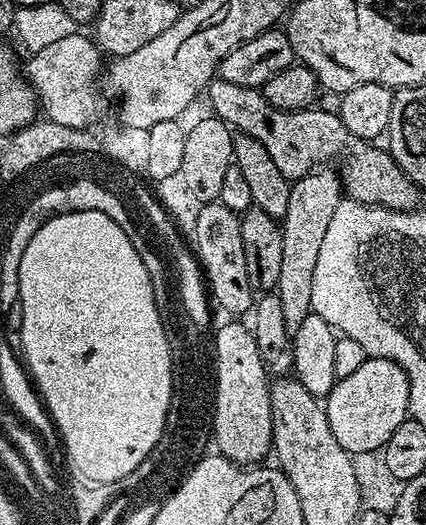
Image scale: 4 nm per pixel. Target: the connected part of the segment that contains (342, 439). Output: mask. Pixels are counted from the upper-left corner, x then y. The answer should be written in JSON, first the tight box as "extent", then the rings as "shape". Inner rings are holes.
{"extent":[323,358,410,455],"shape":[[[369,358],[351,376],[337,378],[323,403],[334,440],[347,454],[354,455],[385,446],[394,428],[409,417],[410,384],[406,372],[389,358]]]}

